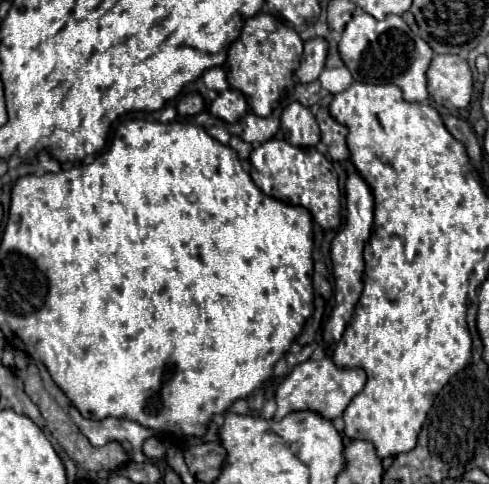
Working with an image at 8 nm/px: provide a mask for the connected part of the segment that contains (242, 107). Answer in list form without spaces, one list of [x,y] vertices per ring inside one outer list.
[[[224,90],[218,94],[218,98],[212,102],[210,106],[210,112],[228,122],[228,124],[234,124],[238,122],[242,116],[246,116],[248,112],[248,102],[244,98],[244,94],[240,94],[240,90]]]

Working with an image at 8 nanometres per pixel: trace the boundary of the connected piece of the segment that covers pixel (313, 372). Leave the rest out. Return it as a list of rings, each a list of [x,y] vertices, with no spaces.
[[[322,356],[320,360],[306,360],[298,364],[278,386],[276,390],[278,410],[274,414],[274,420],[280,420],[296,410],[314,410],[324,418],[334,420],[342,416],[348,402],[364,388],[364,384],[366,384],[366,374],[362,368],[350,368],[350,370],[338,368],[330,356]]]

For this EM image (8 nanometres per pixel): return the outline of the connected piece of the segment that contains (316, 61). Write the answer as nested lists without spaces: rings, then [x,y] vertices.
[[[320,36],[304,42],[304,56],[300,60],[300,68],[296,70],[300,82],[304,84],[314,82],[320,76],[326,62],[326,50],[328,50],[328,42]]]

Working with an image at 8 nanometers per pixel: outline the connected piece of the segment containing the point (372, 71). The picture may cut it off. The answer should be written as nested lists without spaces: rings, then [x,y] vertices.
[[[356,12],[346,24],[342,38],[338,42],[338,52],[354,80],[366,84],[394,84],[402,90],[404,100],[408,102],[426,102],[426,70],[434,56],[432,48],[414,34],[400,16],[388,16],[382,22],[376,22],[366,12]]]

